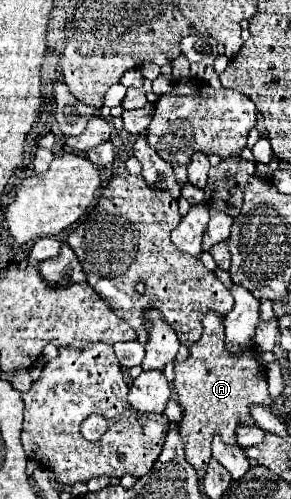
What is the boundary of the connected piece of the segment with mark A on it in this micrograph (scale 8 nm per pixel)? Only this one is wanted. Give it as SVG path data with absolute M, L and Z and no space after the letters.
M208 313L202 319L204 333L202 337L190 347L190 357L182 363L176 363L176 377L174 377L174 393L176 401L182 407L182 421L180 421L180 435L186 447L186 459L198 475L202 477L206 471L206 463L210 461L210 443L212 435L222 435L222 441L236 443L236 427L238 423L254 425L250 417L250 407L260 403L264 407L270 405L270 393L266 383L266 369L250 355L230 355L224 351L224 317L218 313Z

